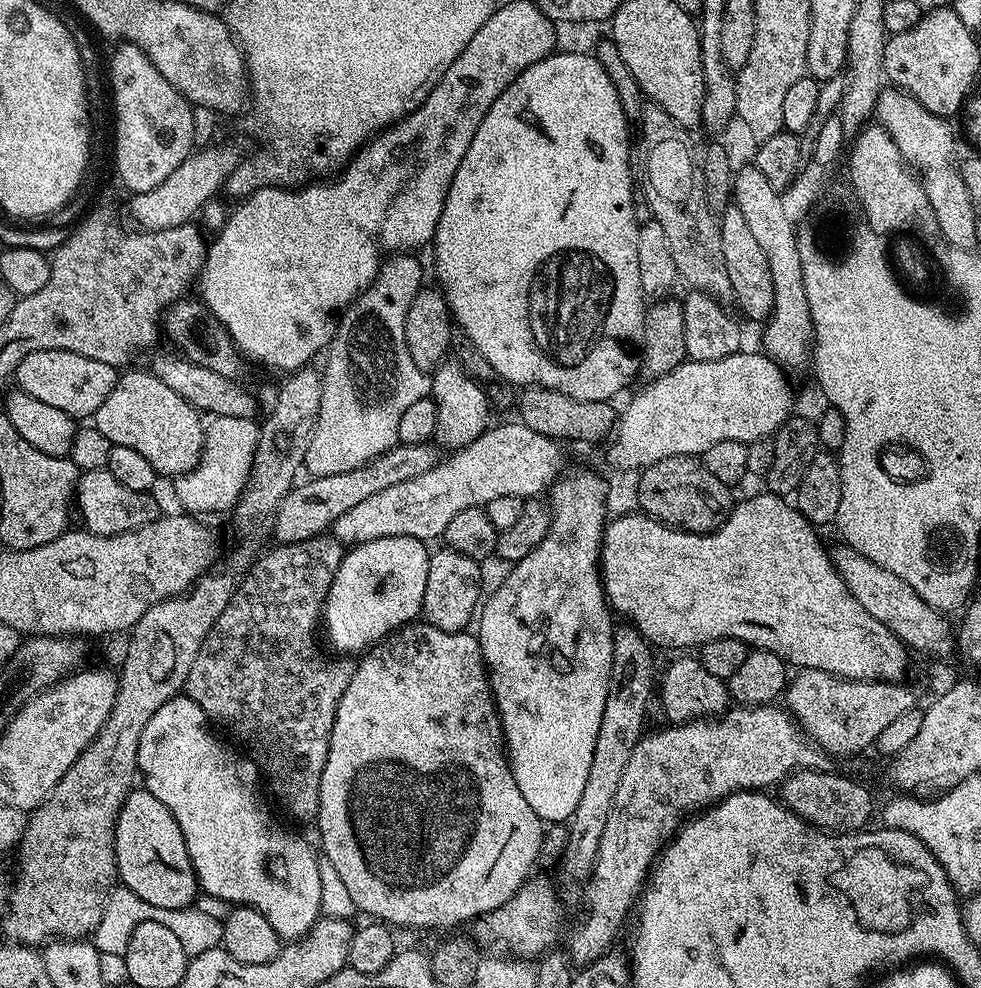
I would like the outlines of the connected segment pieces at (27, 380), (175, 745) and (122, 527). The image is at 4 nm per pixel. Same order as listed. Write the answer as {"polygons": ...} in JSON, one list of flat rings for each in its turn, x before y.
{"polygons":[[[34,350,34,354,26,354,26,358,18,362,14,373,15,387,19,391,31,394,74,418,95,417,98,406,106,402,117,379,118,372,113,365,94,362,94,358,82,358,82,354,66,350]],[[186,694,170,698,162,706,158,706,154,718,150,718,150,722,146,722,146,730,142,730,142,742,138,742,138,772,142,777,143,787,147,788,150,794,154,794,154,798,158,798,158,802,162,802,162,806,166,806,166,810,170,810,170,814,174,814,178,826,186,838,186,850,190,850,190,858,196,871,196,882,199,891,203,895,205,892,206,895,213,896,216,900,225,900,228,906,257,908,266,918,266,922,270,922,270,926,274,926,274,930,280,935,281,941,295,942,302,940,311,932,317,920,321,919,322,916,320,910,322,906,322,878,320,877,320,860,318,859,317,849,315,847,312,849,298,833,283,828,272,817,272,812,268,809,263,794,260,793,262,773,256,767,256,761,244,754,239,756,230,745,223,744,212,731,214,731,213,725,202,710,202,706,198,706,198,702,194,702]],[[107,468,81,472,74,493,75,511,80,511,80,520,87,531,99,536,117,536,123,532,133,532,142,526,152,524,162,515,160,504,152,492,129,490,110,474]]]}

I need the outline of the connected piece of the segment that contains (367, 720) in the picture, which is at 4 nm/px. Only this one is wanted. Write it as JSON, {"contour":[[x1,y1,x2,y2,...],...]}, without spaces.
{"contour":[[413,622,406,624,402,628,391,632,389,636,384,637,379,644,372,645,359,657,358,663,353,667,352,677,350,678,350,686,346,686,346,694,342,694,342,698,338,702,338,710,334,718,334,726,330,734,330,742,328,743,328,757,326,758,326,766,320,775,320,811,318,813,318,825,320,824,320,844,323,859,330,862,330,866,334,866,336,873,342,877,342,883,346,885,346,890,350,894,350,898,354,898,354,906,361,913,365,912,365,917,371,918,376,922,383,922,389,926,400,928,450,928,454,924,460,922,470,922,477,916,484,916,487,912,493,912,498,906,502,906,505,902,515,896,517,890,524,887,526,881,533,875,532,867,536,864,536,859,542,856,544,847,544,838,546,835,546,824,538,818,538,814,534,814,534,810,530,810,530,802,526,802,526,798,522,798,522,790,518,790,518,782,514,782,514,774,512,773,512,765,508,763,508,754,504,743,504,727,500,724,500,712,496,708,496,698,492,695,492,682,488,665,484,663,484,655,480,649,480,641,475,635,471,636,471,631,447,632,446,630,438,630,433,624,427,622]]}

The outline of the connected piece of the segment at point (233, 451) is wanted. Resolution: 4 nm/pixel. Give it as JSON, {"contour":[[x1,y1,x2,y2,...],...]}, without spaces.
{"contour":[[212,416,207,421,204,430,204,452,200,455,196,467,185,472,184,475,175,477,176,500,181,504,183,511,188,514,200,514,196,512,224,512,235,509,240,500,240,490,237,482,243,476,243,468,248,448,251,448,251,427,257,425,255,419,226,418,225,416]]}

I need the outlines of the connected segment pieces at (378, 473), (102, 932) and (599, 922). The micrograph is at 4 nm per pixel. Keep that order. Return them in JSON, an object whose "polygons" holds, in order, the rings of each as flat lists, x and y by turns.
{"polygons":[[[397,442,390,450,381,456,376,456,370,462,358,466,342,474,317,476,305,479,305,484,297,483,292,491,285,494,282,502,276,508,276,540,281,544,293,544,308,540,311,536,327,533,332,524,346,510,358,506,366,498,378,494,378,490,386,490,390,486,398,486,398,482,406,482,410,478,418,478,418,474,426,474,437,464,435,443,427,444,401,444]],[[123,886,113,888,106,902,106,910,102,910,102,919,98,921,98,926,92,932,91,943,96,945,101,957,123,957,126,946,130,942,130,934,134,934,136,925,142,922,162,922,162,926,169,928,177,936,178,942,182,942,182,950,186,950,189,958,202,954,205,950,205,945,200,944,200,912,196,906,174,910,150,906,150,902,144,902,142,898,138,898,130,889]],[[775,703,758,704,755,706,732,706,727,710,719,713,715,718,701,718,698,720,689,720,687,722,672,722,667,726,669,728,660,728,657,732,649,731,641,736,638,746,634,746,634,754,630,754,630,762,626,762,626,770,624,779,618,786,618,794,614,794,614,806,610,810,610,818,606,822,606,828,600,838,598,846,598,854,596,855,596,865,592,871,592,875,586,884,586,892,588,888,588,913,584,916,584,921,573,930,568,936,567,955,570,957,571,963,576,966,591,964,598,957,604,955,613,947,612,939,620,932,620,926,624,919,628,916,628,911,633,911,634,905,637,903,638,897,641,895,642,889,645,887,646,881,650,875,650,869,655,865,666,841,675,836,685,823,687,814,695,813,697,810,707,809,709,806,721,801,726,796,731,796,733,792,742,792,745,790,768,790,773,786,779,785,788,779,793,772,802,772,805,768,815,768,818,772,829,771,830,757,823,748,817,746,816,741,800,727,795,716,788,711,787,707,780,706,776,708]]]}

